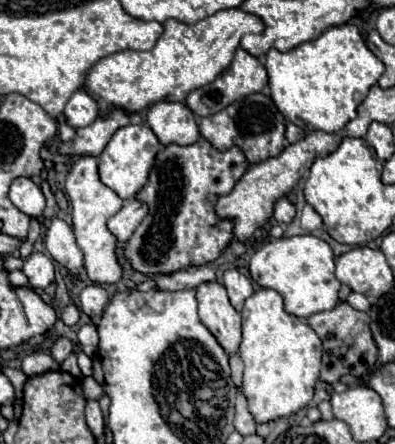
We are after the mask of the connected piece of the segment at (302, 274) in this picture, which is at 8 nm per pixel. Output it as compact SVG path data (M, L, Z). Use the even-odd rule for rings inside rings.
M291 236L291 238L277 238L273 242L263 244L251 258L249 272L251 278L261 288L273 288L283 296L285 310L297 318L309 318L317 312L331 310L339 302L337 292L343 282L337 280L335 270L337 264L329 244L315 236Z

